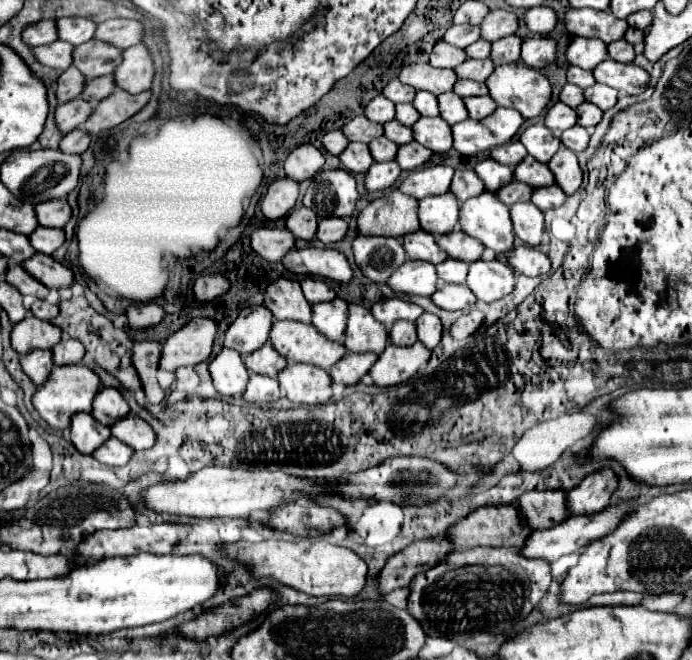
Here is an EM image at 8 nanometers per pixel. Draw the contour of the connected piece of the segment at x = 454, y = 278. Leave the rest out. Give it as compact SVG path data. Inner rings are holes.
M445 260L443 264L435 266L437 270L437 278L447 282L447 284L465 284L467 278L467 264L459 262L459 260Z

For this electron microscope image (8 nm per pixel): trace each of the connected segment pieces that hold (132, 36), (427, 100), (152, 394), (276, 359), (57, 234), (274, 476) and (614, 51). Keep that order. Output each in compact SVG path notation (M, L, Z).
M105 20L97 24L95 36L97 40L103 40L115 48L129 48L133 44L139 44L143 36L143 24L137 20Z
M421 90L421 92L415 94L413 108L415 108L421 116L439 116L437 98L435 98L431 92L425 92L425 90Z
M137 342L133 346L133 368L141 380L145 398L151 404L161 404L165 400L165 392L157 382L157 364L161 356L161 344L157 342Z
M265 344L263 348L251 352L243 362L249 372L271 376L271 378L275 378L277 372L287 366L287 360L283 356L279 356L279 352L275 352L275 348L271 344Z
M39 226L39 228L35 228L35 232L31 232L29 242L39 254L51 256L65 242L65 236L63 236L63 230L59 230L59 228L41 228Z
M207 466L185 480L159 482L141 492L143 502L149 510L159 514L175 516L195 516L195 518L249 518L257 510L273 510L283 502L293 502L297 498L307 498L321 484L313 480L299 480L287 476L285 472L271 472L261 468L225 468L225 466Z
M615 40L607 46L607 52L609 52L609 58L615 60L615 62L631 62L635 58L635 50L633 46L627 42L627 40Z

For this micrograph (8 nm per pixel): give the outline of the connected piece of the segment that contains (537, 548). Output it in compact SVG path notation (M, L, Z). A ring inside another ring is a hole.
M619 504L619 506L609 506L607 510L599 512L599 514L591 514L591 516L571 516L563 522L559 522L557 526L549 528L549 530L535 530L527 536L525 540L525 546L519 550L519 554L523 558L531 558L531 560L545 560L545 562L555 562L559 560L561 556L565 554L571 554L571 552L577 552L581 550L583 546L591 544L593 540L605 536L607 532L611 532L621 520L623 520L623 512L625 512L625 504Z

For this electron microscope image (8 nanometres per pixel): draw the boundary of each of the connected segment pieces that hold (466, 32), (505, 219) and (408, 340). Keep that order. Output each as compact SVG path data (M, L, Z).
M463 24L463 26L451 26L443 40L455 48L467 48L469 44L479 40L479 26L471 26L471 24Z
M493 192L465 200L459 206L459 226L467 236L479 240L495 254L505 254L513 248L509 208L501 204Z
M407 320L395 322L393 328L391 328L391 332L389 332L389 340L395 346L411 346L411 344L415 344L417 342L415 324L407 322Z

